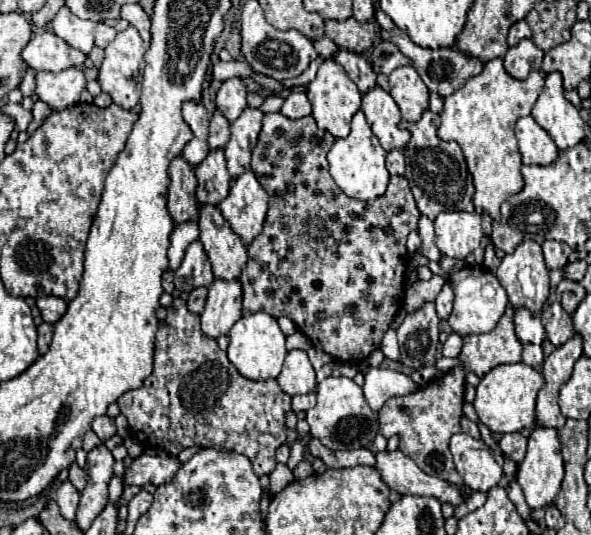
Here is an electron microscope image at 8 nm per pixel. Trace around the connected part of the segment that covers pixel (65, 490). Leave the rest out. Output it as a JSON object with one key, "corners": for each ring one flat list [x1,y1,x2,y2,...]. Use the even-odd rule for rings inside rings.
{"corners":[[63,481,55,493,55,501,59,505,59,511,65,519,75,519,75,511,79,505,79,491,73,487,71,481]]}

